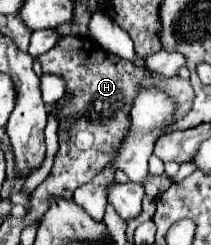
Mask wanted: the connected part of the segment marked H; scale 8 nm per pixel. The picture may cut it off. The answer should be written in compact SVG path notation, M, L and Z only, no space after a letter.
M65 36L61 42L41 54L37 58L41 62L43 74L55 74L65 80L65 104L59 108L59 112L51 106L51 114L59 120L59 152L55 156L53 170L49 178L37 186L29 196L29 206L25 212L25 218L19 220L19 228L29 226L31 222L37 222L45 214L49 206L51 196L63 196L71 200L73 190L93 180L119 152L119 146L123 144L125 136L129 134L131 126L131 106L137 96L137 90L143 86L155 86L163 90L169 98L173 98L177 110L175 120L179 120L193 104L193 88L189 80L183 80L179 76L175 78L161 78L161 76L145 76L139 68L135 68L131 62L105 52L95 40L85 36Z

